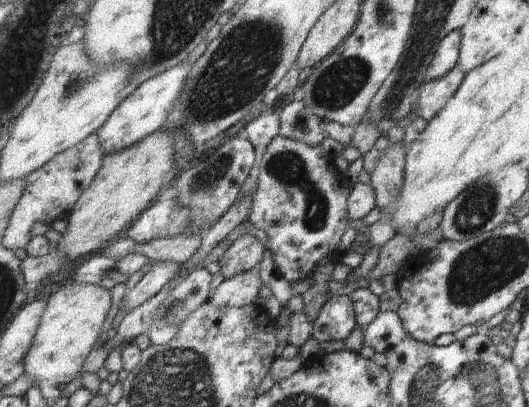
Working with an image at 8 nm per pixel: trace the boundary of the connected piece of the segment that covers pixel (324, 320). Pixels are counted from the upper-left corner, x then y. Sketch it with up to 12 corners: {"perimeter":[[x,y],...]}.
{"perimeter":[[332,295],[312,335],[344,341],[355,324],[350,298]]}

